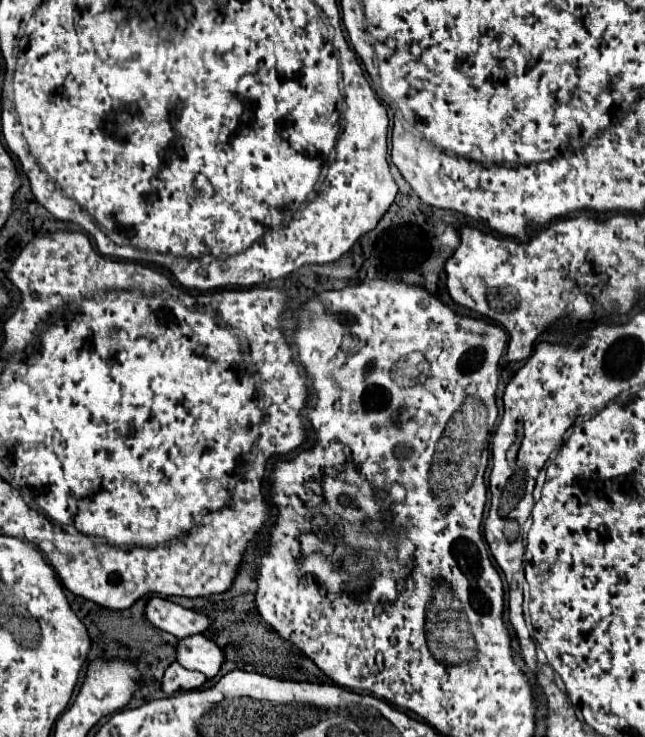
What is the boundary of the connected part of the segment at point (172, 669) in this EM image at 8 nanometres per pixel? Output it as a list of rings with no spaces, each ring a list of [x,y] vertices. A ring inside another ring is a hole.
[[[172,663],[162,677],[162,691],[166,695],[172,695],[174,691],[190,691],[202,687],[206,677],[198,671],[188,671],[178,663]]]

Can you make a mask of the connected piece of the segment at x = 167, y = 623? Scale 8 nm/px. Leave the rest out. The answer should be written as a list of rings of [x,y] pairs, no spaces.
[[[150,597],[144,607],[144,617],[160,631],[172,633],[174,637],[186,637],[194,633],[202,633],[208,629],[210,619],[194,613],[192,609],[184,609],[182,605],[172,603],[164,597]]]

